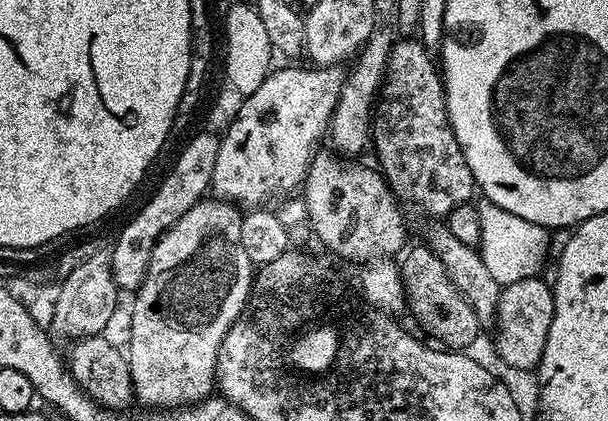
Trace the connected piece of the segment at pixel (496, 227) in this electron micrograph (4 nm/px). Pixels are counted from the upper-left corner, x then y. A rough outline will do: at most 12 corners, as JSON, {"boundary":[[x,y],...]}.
{"boundary":[[478,200],[479,252],[504,287],[538,276],[550,230]]}

